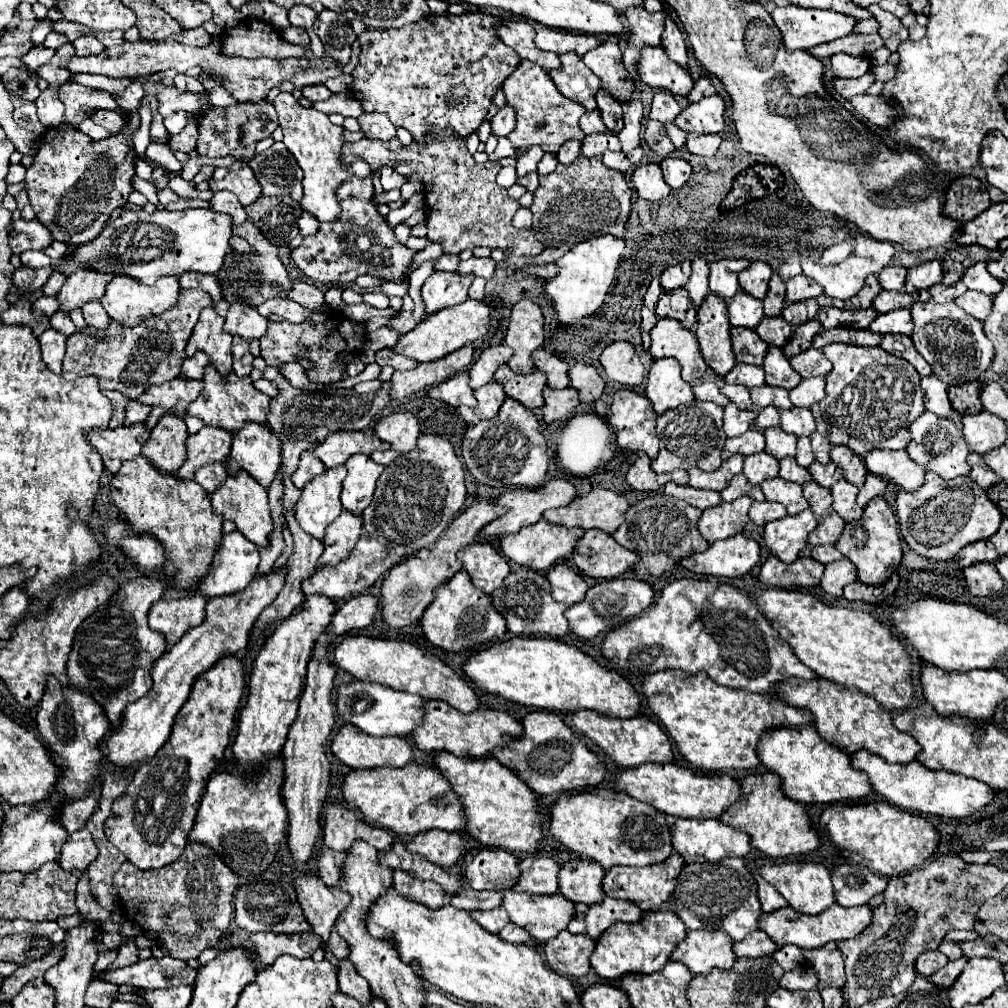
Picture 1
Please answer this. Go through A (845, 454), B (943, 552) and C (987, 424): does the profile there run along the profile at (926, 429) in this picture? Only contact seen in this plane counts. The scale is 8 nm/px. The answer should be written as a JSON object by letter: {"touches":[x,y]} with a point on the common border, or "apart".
{"A":"apart","B":{"touches":[943,477]},"C":{"touches":[963,435]}}

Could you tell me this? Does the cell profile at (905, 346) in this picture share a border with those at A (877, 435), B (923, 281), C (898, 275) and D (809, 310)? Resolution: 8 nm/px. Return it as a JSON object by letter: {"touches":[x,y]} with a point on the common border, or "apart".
{"A":{"touches":[903,358]},"B":"apart","C":"apart","D":"apart"}

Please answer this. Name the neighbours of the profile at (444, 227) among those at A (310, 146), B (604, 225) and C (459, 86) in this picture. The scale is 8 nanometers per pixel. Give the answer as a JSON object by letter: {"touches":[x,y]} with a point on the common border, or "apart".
{"A":{"touches":[355,159]},"B":{"touches":[538,238]},"C":{"touches":[439,131]}}

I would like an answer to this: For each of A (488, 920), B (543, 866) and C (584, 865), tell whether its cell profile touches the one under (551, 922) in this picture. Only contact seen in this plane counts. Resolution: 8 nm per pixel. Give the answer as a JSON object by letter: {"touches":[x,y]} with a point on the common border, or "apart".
{"A":{"touches":[507,912]},"B":{"touches":[533,893]},"C":{"touches":[565,897]}}

